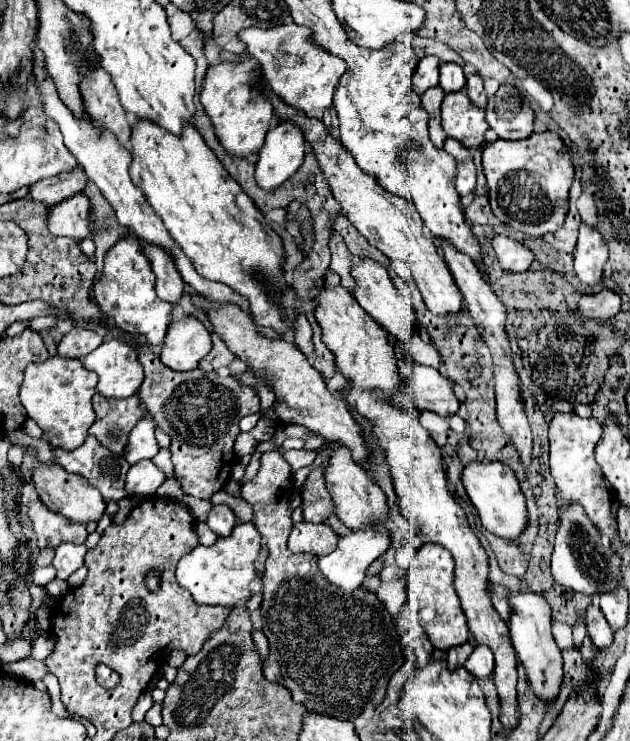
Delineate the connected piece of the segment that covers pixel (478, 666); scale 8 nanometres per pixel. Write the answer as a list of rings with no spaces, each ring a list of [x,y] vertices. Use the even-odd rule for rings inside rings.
[[[478,645],[478,647],[472,651],[472,655],[466,659],[464,667],[466,667],[472,675],[476,675],[478,679],[480,679],[480,677],[490,677],[490,675],[494,673],[494,655],[492,655],[490,647],[488,647],[488,645]]]

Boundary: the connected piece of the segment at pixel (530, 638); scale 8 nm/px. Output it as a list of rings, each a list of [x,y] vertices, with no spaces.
[[[510,591],[508,603],[510,603],[510,621],[508,621],[510,639],[526,671],[526,679],[534,689],[534,693],[542,701],[550,703],[552,699],[558,697],[562,685],[562,655],[550,631],[550,605],[540,593],[522,593],[522,591]]]

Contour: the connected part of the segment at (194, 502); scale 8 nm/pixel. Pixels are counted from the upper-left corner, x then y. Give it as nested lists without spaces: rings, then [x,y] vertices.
[[[186,494],[182,497],[181,503],[186,503],[195,521],[198,523],[206,522],[208,513],[213,507],[209,500],[199,499]]]

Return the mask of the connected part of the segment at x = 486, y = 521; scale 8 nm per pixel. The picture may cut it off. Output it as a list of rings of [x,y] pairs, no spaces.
[[[472,461],[462,471],[462,485],[464,485],[472,505],[476,507],[484,529],[488,529],[490,533],[494,533],[506,541],[518,541],[520,533],[526,529],[528,515],[526,515],[526,501],[520,491],[518,479],[508,469],[508,465],[496,463],[496,461],[486,461],[486,463]]]

